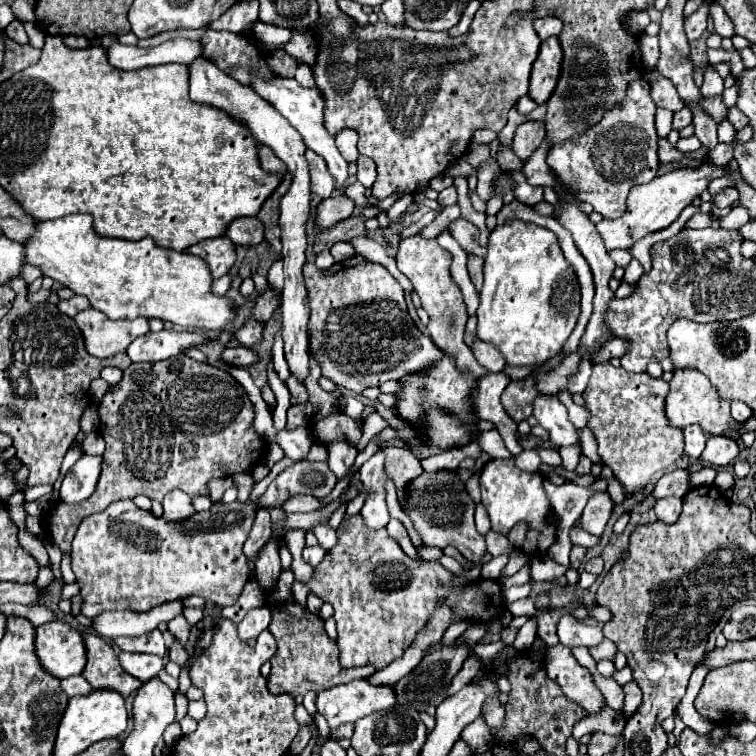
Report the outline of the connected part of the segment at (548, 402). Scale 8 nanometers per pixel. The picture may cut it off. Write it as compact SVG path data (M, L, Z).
M538 394L534 402L534 418L544 430L548 430L550 442L554 442L558 448L582 444L578 430L568 420L566 406L558 398L544 398Z

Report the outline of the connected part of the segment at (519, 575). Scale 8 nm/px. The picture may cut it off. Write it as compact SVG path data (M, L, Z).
M527 562L517 573L510 577L499 577L498 582L502 589L508 589L511 586L520 586L529 580L531 562Z

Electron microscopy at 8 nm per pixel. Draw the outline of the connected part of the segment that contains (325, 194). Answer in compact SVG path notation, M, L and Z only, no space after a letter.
M306 150L306 158L310 164L310 178L312 178L312 192L318 194L320 198L330 198L332 192L336 190L336 180L328 172L326 162L312 150Z

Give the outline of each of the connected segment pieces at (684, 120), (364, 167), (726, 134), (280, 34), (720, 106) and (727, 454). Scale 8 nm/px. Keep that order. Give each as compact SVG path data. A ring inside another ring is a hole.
M682 108L680 112L674 114L674 124L672 124L672 128L674 128L674 130L682 130L682 128L688 126L690 122L692 122L692 112L690 112L688 108Z
M359 155L357 160L357 180L368 189L371 188L377 177L377 169L375 162L364 155Z
M722 120L722 122L718 124L718 140L720 140L720 142L730 144L732 138L734 138L734 134L736 134L736 130L734 130L734 126L732 126L728 120Z
M258 21L254 26L254 35L263 44L268 45L271 50L279 49L292 37L292 32L285 28L275 27Z
M716 96L716 98L706 98L706 100L704 100L704 110L706 110L716 122L720 122L722 118L726 118L726 112L728 112L720 96Z
M708 436L706 448L700 456L702 462L714 464L714 466L728 466L738 456L738 444L728 436Z

